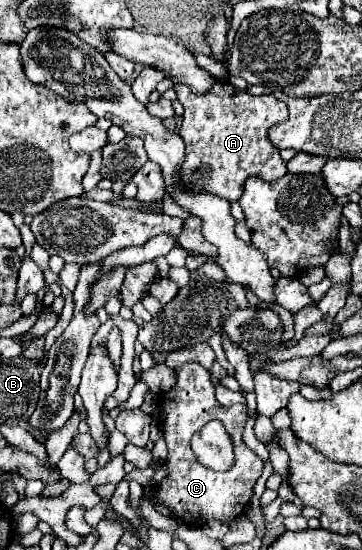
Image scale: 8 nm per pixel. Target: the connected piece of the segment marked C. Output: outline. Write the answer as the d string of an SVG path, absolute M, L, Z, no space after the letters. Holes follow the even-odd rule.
M197 362L183 364L181 368L175 370L175 376L177 376L175 386L161 398L161 410L165 414L161 430L167 442L167 460L165 460L167 476L159 484L155 484L153 502L165 506L175 518L179 518L187 526L201 526L211 518L219 522L229 522L245 512L253 496L253 486L263 474L263 460L243 442L247 406L243 404L221 406L215 398L211 374ZM209 420L219 420L231 432L231 440L235 446L235 464L231 466L231 470L213 472L211 468L199 464L189 446L191 436L199 432Z

